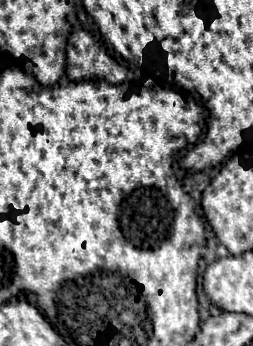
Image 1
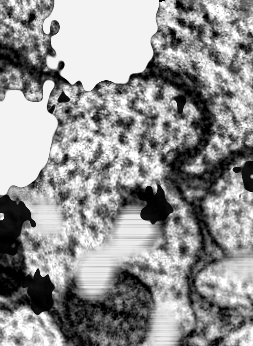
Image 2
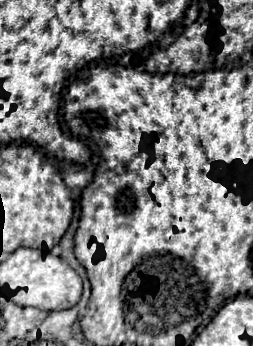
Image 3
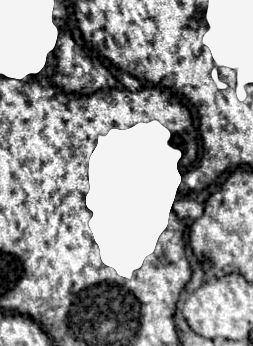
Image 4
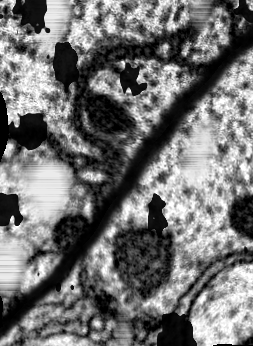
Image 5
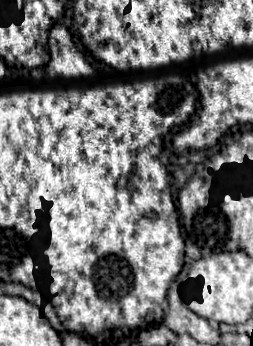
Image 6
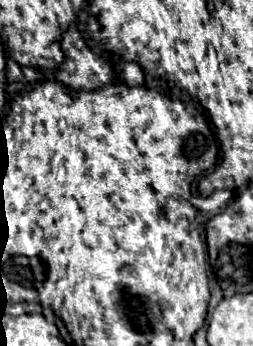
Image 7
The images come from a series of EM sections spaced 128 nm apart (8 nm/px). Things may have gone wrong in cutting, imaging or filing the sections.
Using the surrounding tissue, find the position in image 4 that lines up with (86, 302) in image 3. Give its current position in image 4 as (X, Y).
(182, 320)

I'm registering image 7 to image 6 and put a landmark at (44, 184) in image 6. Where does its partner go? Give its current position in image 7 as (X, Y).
(68, 217)

